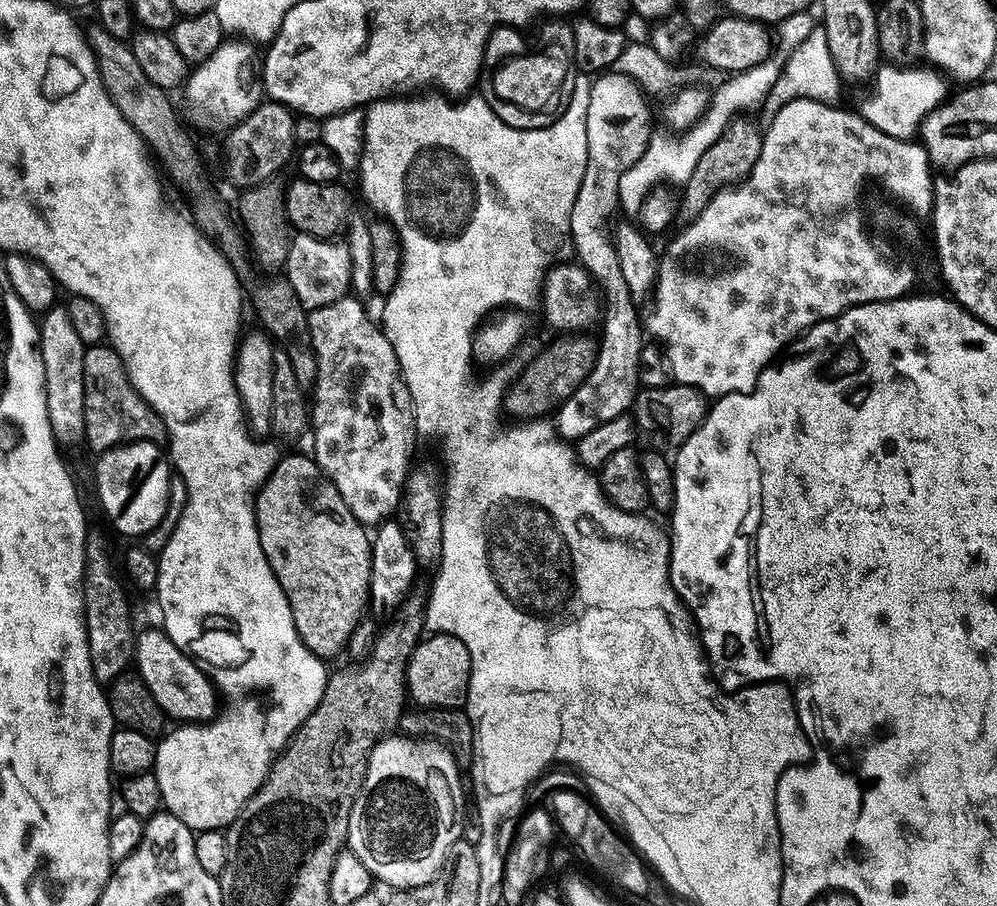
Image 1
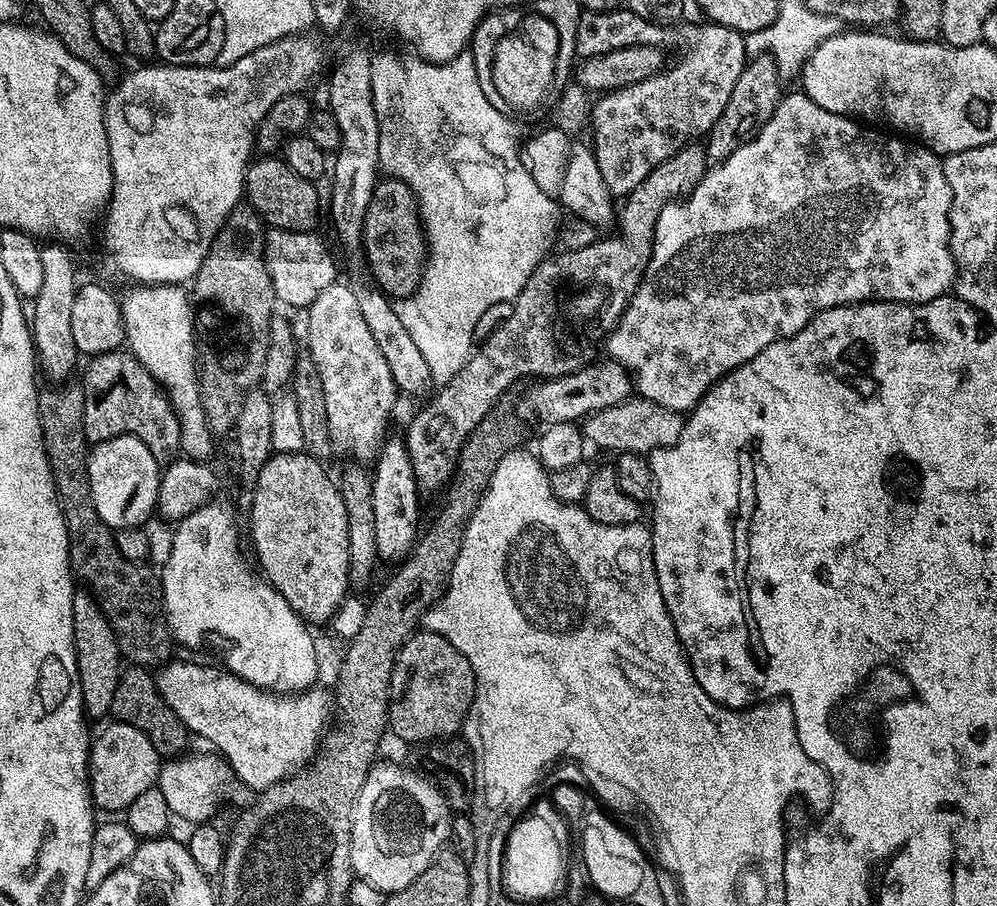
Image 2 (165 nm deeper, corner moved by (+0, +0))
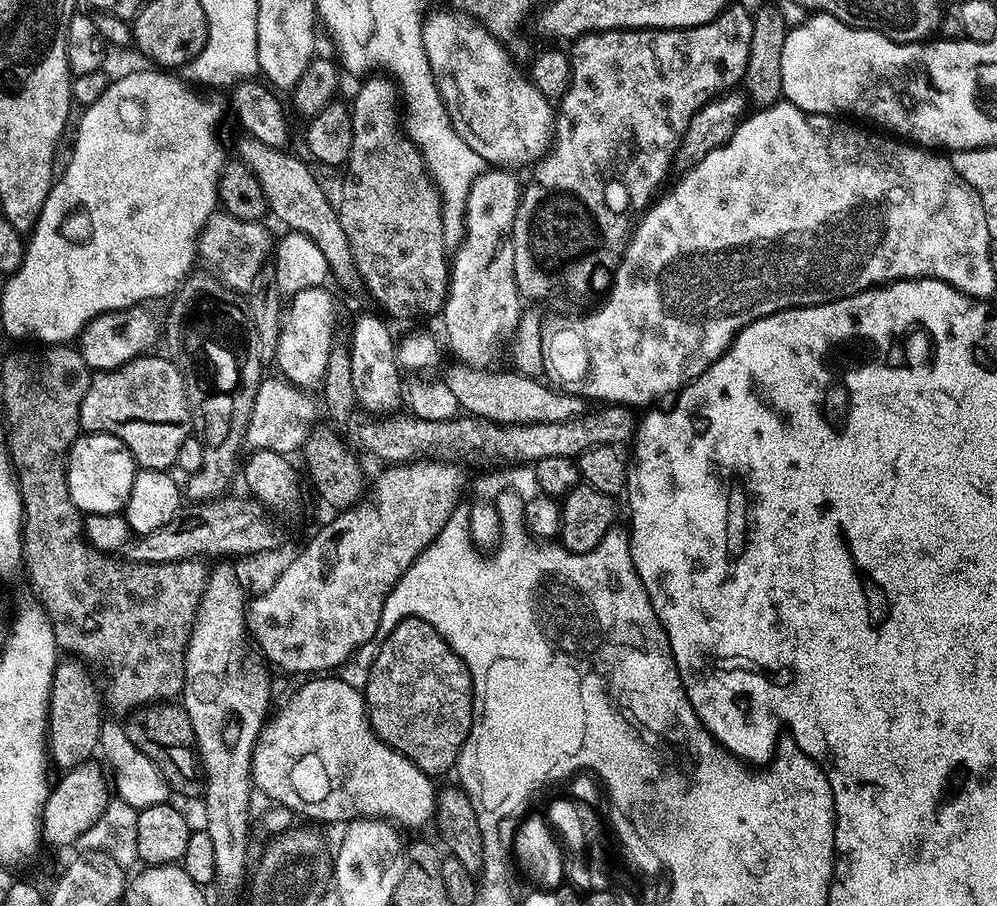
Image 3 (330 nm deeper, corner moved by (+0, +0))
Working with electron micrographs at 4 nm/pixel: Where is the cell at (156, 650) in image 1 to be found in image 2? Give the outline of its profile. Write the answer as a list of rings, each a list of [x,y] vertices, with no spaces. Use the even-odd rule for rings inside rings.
[[[175,658],[169,659],[167,663],[163,665],[155,673],[156,685],[158,690],[162,694],[162,698],[166,702],[166,706],[170,706],[170,710],[174,710],[174,714],[178,714],[178,718],[182,718],[182,722],[188,727],[189,733],[193,737],[201,736],[208,744],[213,744],[215,751],[219,753],[225,764],[232,769],[235,779],[241,780],[248,788],[253,788],[253,793],[259,794],[264,789],[274,786],[278,782],[282,782],[286,777],[293,776],[301,768],[311,765],[313,756],[316,755],[325,735],[326,729],[329,727],[328,719],[333,719],[334,716],[334,700],[331,695],[328,696],[320,689],[320,686],[313,686],[311,688],[305,688],[302,692],[295,694],[277,694],[266,688],[259,688],[254,686],[250,682],[246,682],[242,678],[238,678],[233,672],[225,670],[223,667],[215,666],[211,668],[208,664],[191,664],[188,660],[175,660]]]

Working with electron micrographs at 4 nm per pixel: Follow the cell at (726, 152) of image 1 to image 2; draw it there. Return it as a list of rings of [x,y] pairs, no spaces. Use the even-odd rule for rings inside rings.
[[[757,53],[745,64],[733,93],[730,94],[726,107],[719,115],[718,121],[708,132],[705,139],[705,152],[709,163],[717,164],[734,154],[759,131],[759,126],[767,122],[777,108],[781,98],[780,80],[782,72],[777,59],[768,53]]]

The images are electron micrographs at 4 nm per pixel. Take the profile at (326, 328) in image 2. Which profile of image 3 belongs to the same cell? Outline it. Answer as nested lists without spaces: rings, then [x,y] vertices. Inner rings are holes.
[[[324,286],[306,288],[293,295],[280,325],[274,364],[280,367],[279,375],[283,379],[301,390],[308,390],[311,384],[319,385],[323,381],[332,345],[337,339],[336,300],[326,289]]]

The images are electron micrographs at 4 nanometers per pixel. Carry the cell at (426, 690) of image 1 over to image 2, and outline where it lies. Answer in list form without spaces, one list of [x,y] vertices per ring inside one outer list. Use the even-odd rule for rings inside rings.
[[[417,630],[398,650],[396,661],[390,674],[388,691],[387,727],[408,746],[427,744],[434,740],[447,740],[455,737],[464,727],[472,697],[476,695],[476,679],[470,662],[446,638],[427,630]]]

